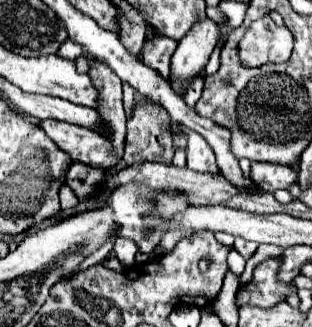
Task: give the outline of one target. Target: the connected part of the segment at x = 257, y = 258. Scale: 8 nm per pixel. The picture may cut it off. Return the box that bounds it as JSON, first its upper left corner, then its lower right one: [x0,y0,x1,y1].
[239,244,284,288]

